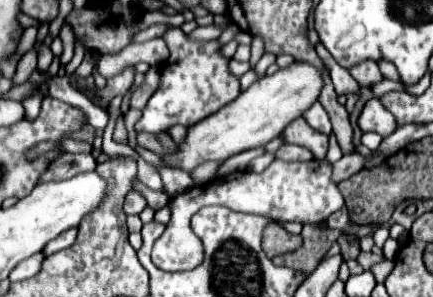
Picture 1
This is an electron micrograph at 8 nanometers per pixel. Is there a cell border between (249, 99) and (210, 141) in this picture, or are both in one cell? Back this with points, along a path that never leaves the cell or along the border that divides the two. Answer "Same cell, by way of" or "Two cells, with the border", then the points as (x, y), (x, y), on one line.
Same cell, by way of (233, 133)

